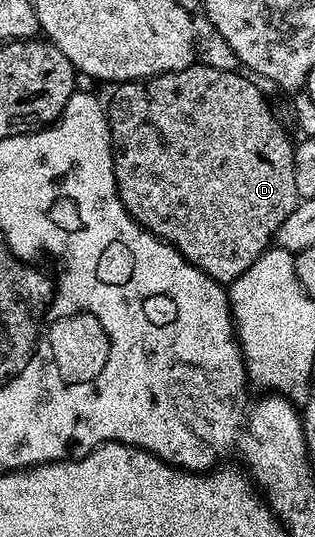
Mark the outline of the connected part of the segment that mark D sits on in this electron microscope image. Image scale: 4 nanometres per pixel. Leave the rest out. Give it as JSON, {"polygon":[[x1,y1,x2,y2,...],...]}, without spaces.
{"polygon":[[192,63,188,69,176,73,162,73,156,77,145,77,142,81,125,81,111,97,111,105,106,106,107,122,111,132,111,154,113,155,113,171,121,203,125,211,143,229,149,230,154,237,168,241,193,267,197,267,205,275,209,275,220,285,227,287,236,281,262,253,266,253,274,242,275,232,289,219,289,215,299,206,297,183,293,180,293,155,295,145,287,138,269,102,263,98,263,93,254,85,256,82,250,76,239,71,217,71,217,67,205,67]]}

